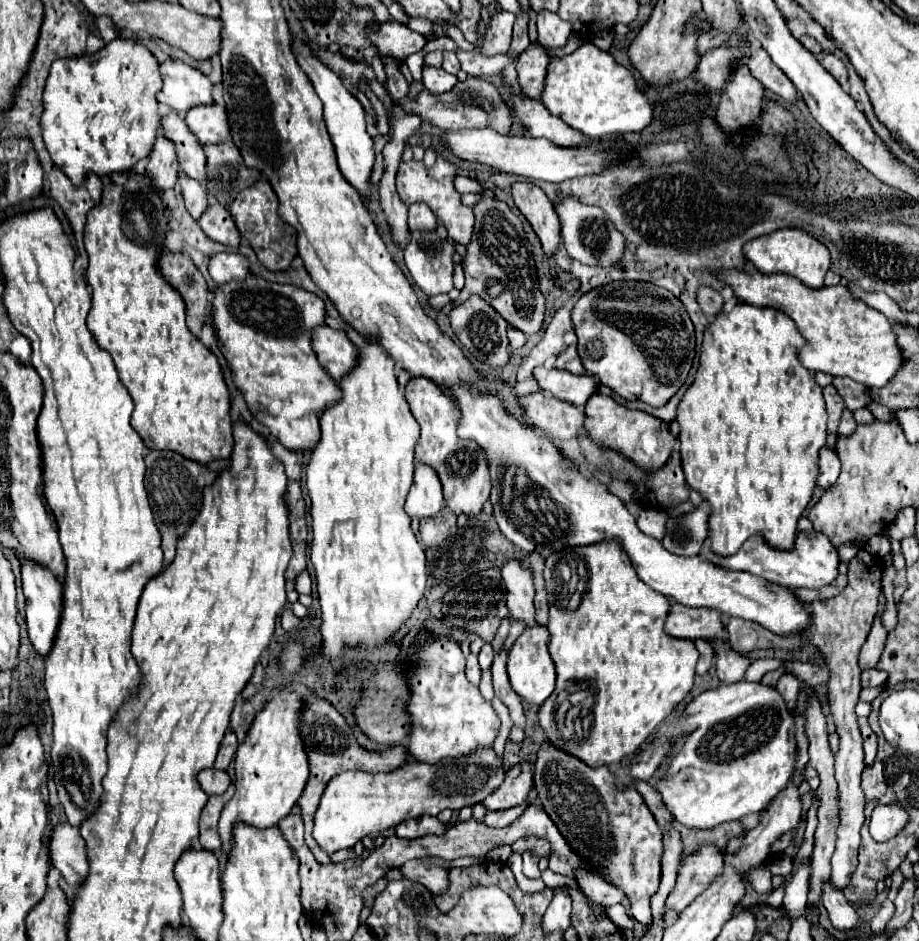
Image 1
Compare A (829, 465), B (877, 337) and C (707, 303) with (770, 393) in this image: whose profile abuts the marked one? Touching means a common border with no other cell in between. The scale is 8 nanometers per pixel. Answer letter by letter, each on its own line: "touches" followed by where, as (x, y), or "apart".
A: touches (818, 464)
B: touches (795, 325)
C: touches (715, 314)

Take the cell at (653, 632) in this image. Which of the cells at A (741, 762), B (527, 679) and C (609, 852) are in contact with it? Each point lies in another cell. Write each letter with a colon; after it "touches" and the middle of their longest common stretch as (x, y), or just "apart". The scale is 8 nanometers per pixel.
A: touches (656, 729)
B: touches (552, 662)
C: touches (576, 756)

